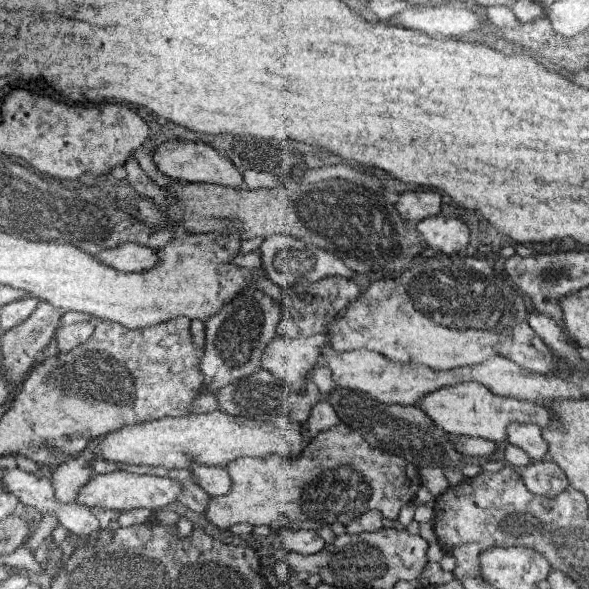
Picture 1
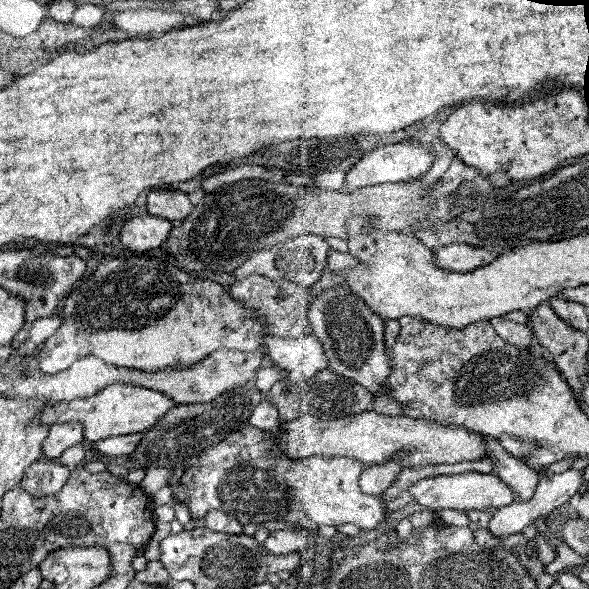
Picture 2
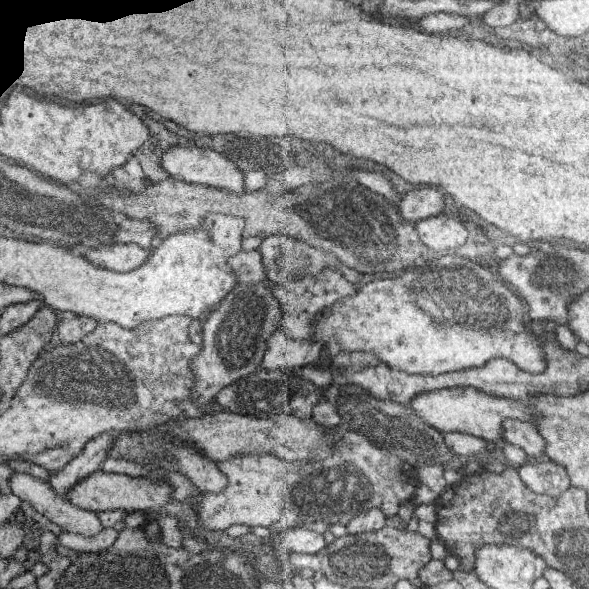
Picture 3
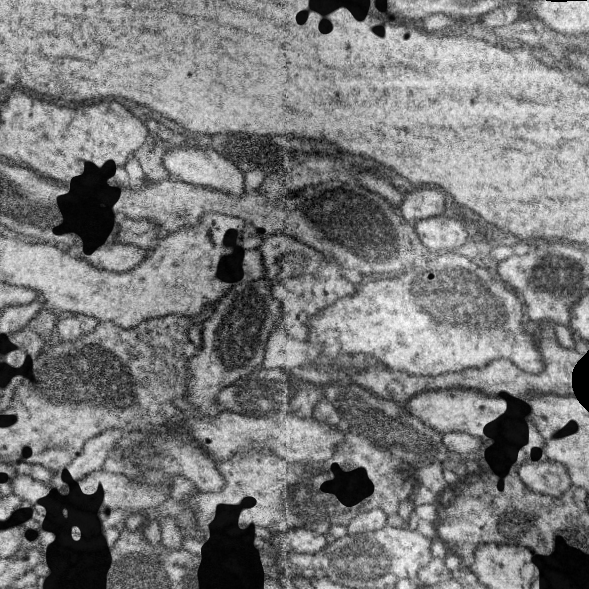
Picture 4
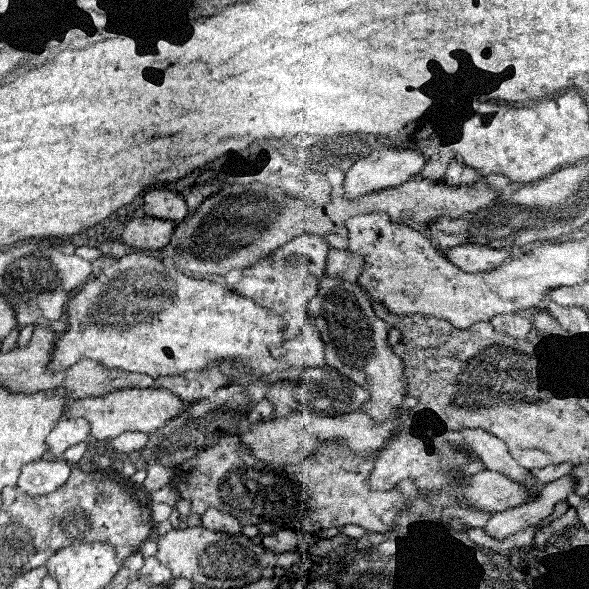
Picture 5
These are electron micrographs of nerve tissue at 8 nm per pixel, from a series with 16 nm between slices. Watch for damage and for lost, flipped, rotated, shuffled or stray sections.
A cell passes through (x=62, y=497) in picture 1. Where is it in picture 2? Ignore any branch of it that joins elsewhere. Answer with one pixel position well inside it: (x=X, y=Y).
(x=508, y=469)

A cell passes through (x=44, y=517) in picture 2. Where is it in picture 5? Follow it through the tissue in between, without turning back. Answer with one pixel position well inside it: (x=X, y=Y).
(x=99, y=507)

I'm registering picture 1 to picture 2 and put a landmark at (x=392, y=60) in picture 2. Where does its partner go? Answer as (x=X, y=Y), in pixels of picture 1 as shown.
(x=196, y=60)

